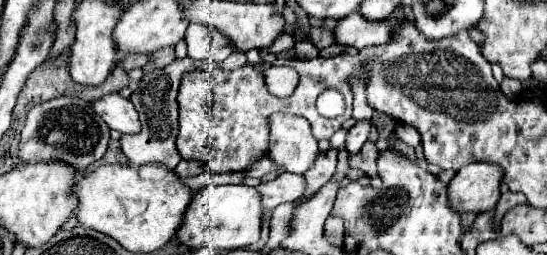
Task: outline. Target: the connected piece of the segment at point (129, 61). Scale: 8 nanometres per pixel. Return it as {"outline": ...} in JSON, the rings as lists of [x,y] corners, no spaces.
{"outline":[[[132,53],[132,55],[126,55],[126,57],[122,59],[122,65],[124,65],[126,71],[130,71],[130,69],[134,69],[134,67],[144,67],[148,59],[150,59],[148,53]]]}

